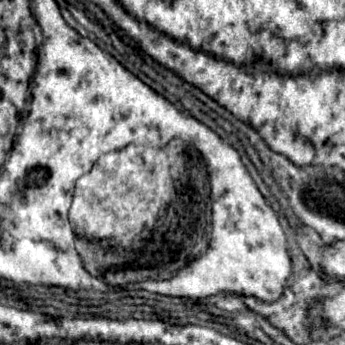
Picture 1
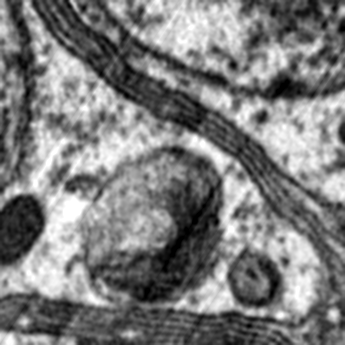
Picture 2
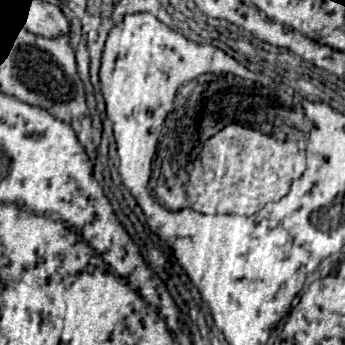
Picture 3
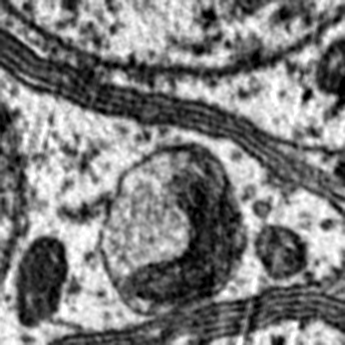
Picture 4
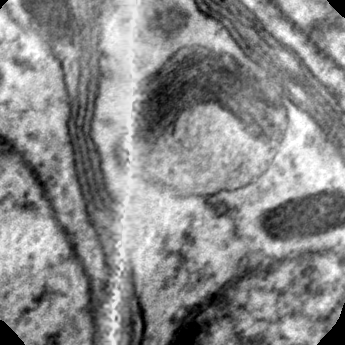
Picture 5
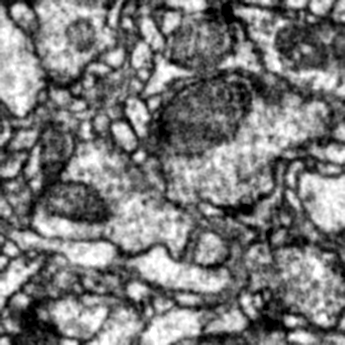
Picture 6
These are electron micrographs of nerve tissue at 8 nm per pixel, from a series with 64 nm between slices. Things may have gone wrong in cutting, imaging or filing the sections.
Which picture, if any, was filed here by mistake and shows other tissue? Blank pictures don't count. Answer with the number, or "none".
6

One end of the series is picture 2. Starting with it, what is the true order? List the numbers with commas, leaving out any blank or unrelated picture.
2, 4, 5, 3, 1

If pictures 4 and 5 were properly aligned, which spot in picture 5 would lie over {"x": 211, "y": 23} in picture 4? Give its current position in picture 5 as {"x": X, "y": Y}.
{"x": 0, "y": 208}

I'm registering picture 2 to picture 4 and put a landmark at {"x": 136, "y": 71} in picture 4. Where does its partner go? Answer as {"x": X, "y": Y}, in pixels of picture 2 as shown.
{"x": 169, "y": 65}

